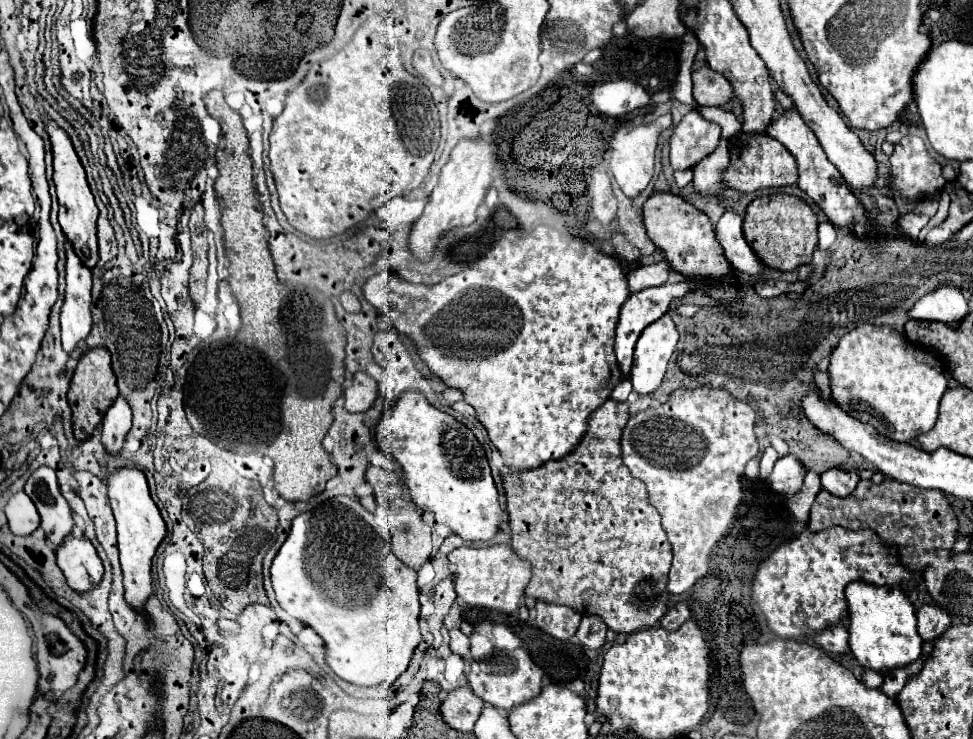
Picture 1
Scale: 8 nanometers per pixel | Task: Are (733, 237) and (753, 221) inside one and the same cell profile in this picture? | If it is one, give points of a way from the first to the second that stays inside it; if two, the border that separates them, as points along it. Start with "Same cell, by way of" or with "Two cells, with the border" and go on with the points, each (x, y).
Two cells, with the border (742, 215), (744, 236), (748, 244), (758, 255), (758, 258), (768, 267)

